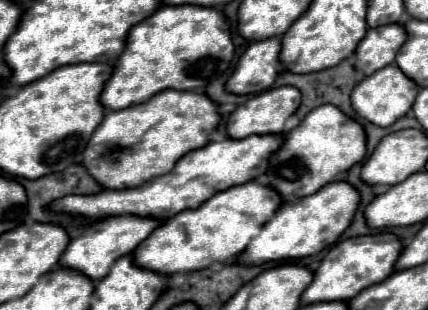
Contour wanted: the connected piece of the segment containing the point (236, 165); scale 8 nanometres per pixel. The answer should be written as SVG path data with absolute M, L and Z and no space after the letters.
M252 134L250 138L234 140L226 138L222 142L210 142L204 148L188 152L178 160L172 172L154 178L146 186L138 186L134 190L104 190L96 196L70 196L54 202L54 210L84 214L90 218L102 216L118 216L118 214L136 214L136 216L154 216L160 220L172 218L182 210L194 210L202 202L210 200L214 194L228 190L232 186L240 186L250 182L252 178L264 174L270 164L270 156L280 150L284 142L282 134Z

